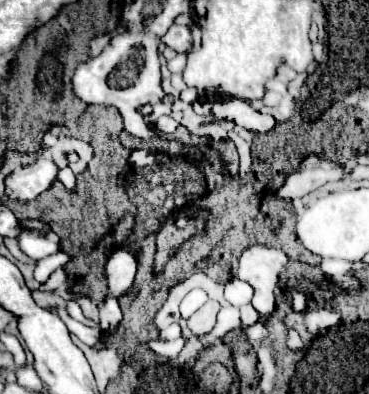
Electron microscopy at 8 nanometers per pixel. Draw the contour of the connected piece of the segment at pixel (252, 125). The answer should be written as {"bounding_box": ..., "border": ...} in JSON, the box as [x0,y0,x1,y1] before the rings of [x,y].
{"bounding_box":[210,98,275,134],"border":[[[219,98],[212,104],[210,114],[217,121],[233,121],[245,129],[257,134],[271,132],[275,128],[275,118],[269,114],[255,111],[244,101],[235,98]]]}

